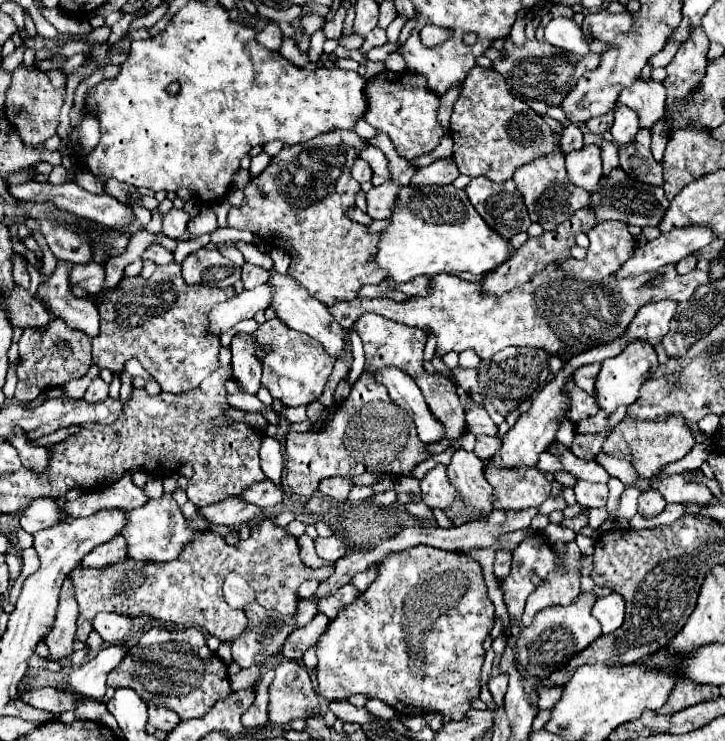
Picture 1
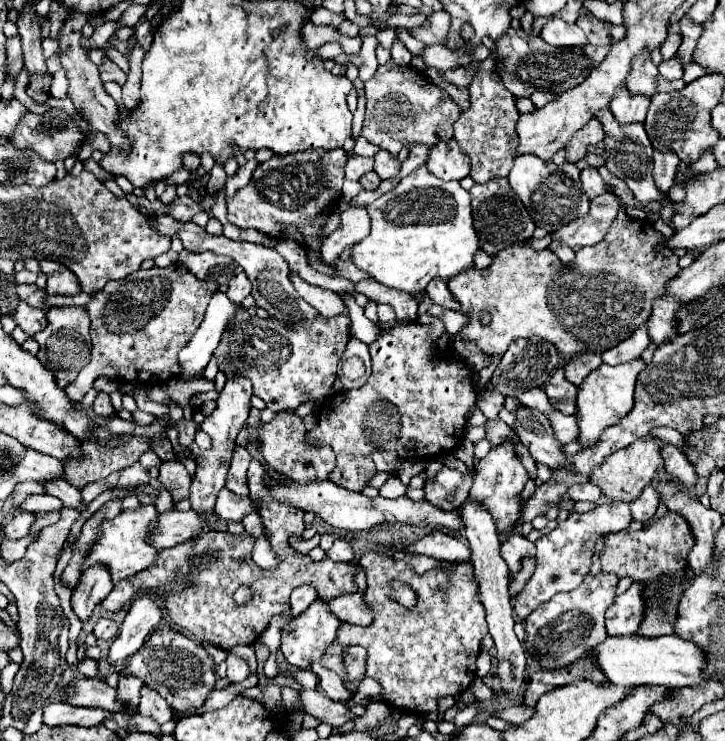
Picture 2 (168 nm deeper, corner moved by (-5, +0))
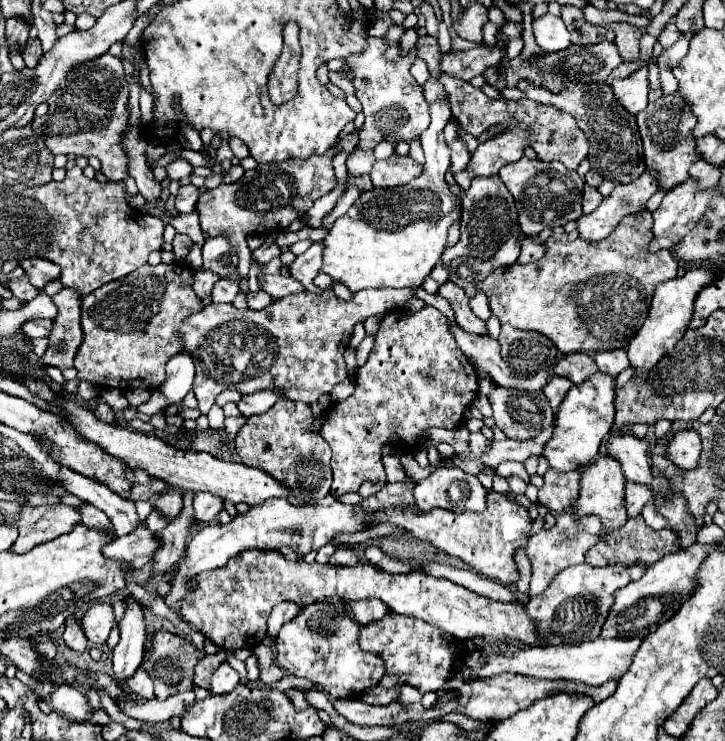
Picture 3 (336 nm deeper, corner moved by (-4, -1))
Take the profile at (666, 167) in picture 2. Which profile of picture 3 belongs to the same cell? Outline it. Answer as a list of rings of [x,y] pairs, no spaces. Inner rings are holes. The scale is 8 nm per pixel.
[[[647,173],[627,185],[617,183],[597,211],[579,219],[579,237],[587,239],[589,243],[609,237],[625,215],[645,209],[645,203],[655,191],[659,191],[659,187],[655,187],[655,179],[651,179]]]

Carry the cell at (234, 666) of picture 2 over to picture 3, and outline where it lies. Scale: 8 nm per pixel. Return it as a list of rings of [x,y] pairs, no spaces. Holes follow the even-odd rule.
[[[223,663],[223,665],[211,675],[209,691],[211,691],[213,695],[223,695],[223,693],[227,693],[227,691],[233,691],[233,689],[235,689],[235,683],[239,683],[237,671],[235,671],[229,663]]]

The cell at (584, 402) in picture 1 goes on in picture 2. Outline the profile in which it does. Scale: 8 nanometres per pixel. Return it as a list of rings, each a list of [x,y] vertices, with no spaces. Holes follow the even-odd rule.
[[[556,368],[556,372],[552,374],[552,378],[546,384],[546,394],[548,400],[554,408],[558,408],[564,414],[576,414],[576,394],[578,388],[574,384],[570,384],[564,376],[564,368]]]

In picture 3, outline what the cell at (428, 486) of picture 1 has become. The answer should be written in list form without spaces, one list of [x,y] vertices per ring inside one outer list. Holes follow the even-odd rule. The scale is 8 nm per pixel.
[[[439,467],[415,485],[415,501],[421,511],[447,509],[453,513],[483,511],[487,489],[475,475],[455,467]]]

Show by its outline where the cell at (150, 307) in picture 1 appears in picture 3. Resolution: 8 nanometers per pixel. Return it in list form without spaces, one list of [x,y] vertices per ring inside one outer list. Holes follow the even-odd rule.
[[[175,261],[171,265],[143,265],[131,275],[85,295],[81,305],[83,343],[75,353],[77,377],[97,387],[119,383],[129,389],[157,389],[163,383],[167,361],[179,353],[179,339],[175,339],[179,323],[201,311],[201,301],[191,283],[193,269]]]

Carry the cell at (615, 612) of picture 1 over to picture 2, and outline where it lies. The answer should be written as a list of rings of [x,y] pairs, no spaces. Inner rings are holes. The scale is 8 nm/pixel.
[[[632,584],[624,594],[616,596],[614,604],[606,610],[606,630],[610,636],[634,634],[642,616],[644,602],[640,598],[640,586]]]

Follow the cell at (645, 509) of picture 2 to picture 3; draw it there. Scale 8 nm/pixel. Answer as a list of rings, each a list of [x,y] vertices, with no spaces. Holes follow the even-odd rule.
[[[627,481],[625,483],[625,507],[627,507],[627,515],[635,517],[641,515],[643,505],[653,497],[653,493],[649,491],[647,485],[643,483],[635,483],[635,481]]]

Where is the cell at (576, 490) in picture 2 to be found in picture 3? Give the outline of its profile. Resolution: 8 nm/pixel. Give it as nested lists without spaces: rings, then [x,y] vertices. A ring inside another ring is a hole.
[[[579,470],[566,473],[547,471],[543,475],[543,487],[539,489],[537,503],[547,507],[551,513],[561,514],[569,511],[573,501],[579,495]]]

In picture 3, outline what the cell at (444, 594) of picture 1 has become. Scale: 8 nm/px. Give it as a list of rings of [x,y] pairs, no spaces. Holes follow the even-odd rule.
[[[387,613],[383,619],[379,619],[379,623],[361,627],[359,645],[363,651],[381,655],[381,659],[385,661],[387,673],[405,677],[409,685],[419,689],[421,693],[437,691],[439,687],[443,687],[453,671],[455,661],[463,659],[461,641],[453,637],[447,637],[447,641],[443,641],[443,631],[439,631],[439,627],[431,627],[421,619],[403,617],[395,613]]]

